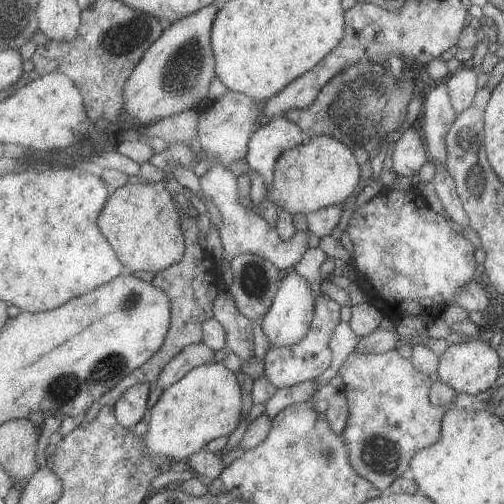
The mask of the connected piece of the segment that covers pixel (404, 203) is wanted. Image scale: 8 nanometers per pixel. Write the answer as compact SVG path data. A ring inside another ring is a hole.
M417 187L408 191L386 188L379 192L354 212L346 232L353 244L355 259L350 262L356 269L359 286L368 296L368 302L394 321L410 315L423 320L428 328L440 318L446 306L453 304L459 290L474 280L474 274L479 272L472 242L450 226L445 213L432 211Z

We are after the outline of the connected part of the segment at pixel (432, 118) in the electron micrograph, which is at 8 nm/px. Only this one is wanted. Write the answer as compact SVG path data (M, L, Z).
M447 79L436 88L430 89L423 104L424 141L430 160L434 164L445 164L446 162L447 144L445 138L457 117L446 82Z

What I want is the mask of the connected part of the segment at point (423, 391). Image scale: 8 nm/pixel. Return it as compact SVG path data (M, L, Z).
M397 349L383 353L358 353L356 350L344 361L339 370L344 380L344 392L349 404L349 417L343 437L349 448L349 457L356 472L367 478L378 490L389 490L391 484L408 470L414 455L432 446L441 435L443 416L447 409L435 407L429 399L432 380L420 372L411 359L405 359Z

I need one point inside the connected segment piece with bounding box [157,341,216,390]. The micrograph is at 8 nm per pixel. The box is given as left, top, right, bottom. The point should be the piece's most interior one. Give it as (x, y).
(197, 354)

